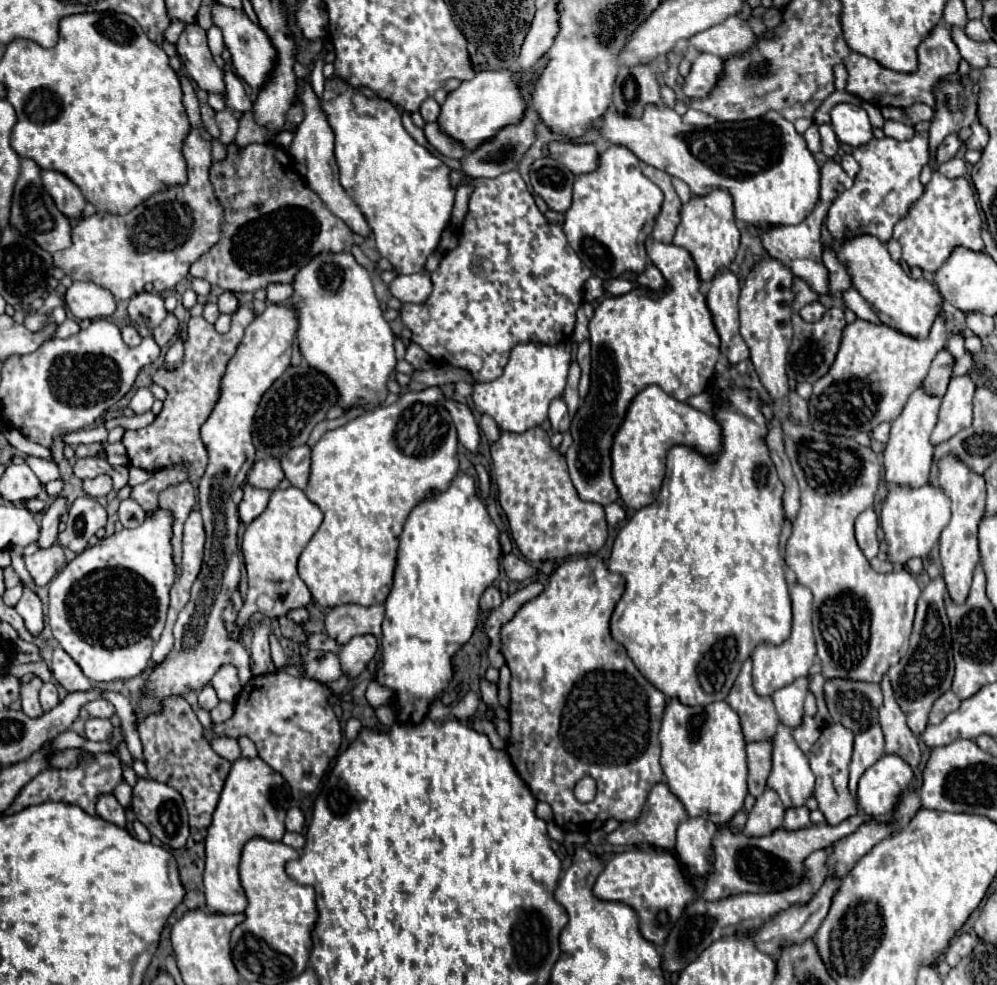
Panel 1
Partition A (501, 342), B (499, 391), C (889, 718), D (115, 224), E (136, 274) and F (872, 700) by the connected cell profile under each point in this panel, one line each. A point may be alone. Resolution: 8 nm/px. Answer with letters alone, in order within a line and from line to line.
A
B
C
D E
F

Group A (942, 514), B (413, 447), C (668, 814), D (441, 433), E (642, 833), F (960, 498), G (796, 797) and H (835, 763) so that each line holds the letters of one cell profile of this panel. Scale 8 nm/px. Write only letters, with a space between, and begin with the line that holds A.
A
B D
C E
F
G
H

